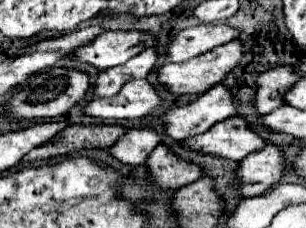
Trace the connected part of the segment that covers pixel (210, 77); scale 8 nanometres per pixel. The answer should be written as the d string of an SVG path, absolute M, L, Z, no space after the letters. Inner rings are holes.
M230 41L230 43L224 43L222 47L214 47L214 51L206 51L194 59L188 59L182 63L160 65L158 83L174 95L192 95L192 93L200 95L200 93L212 89L218 81L222 81L234 69L234 65L238 65L240 59L242 59L242 45L238 41Z

